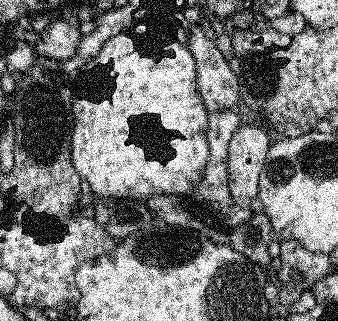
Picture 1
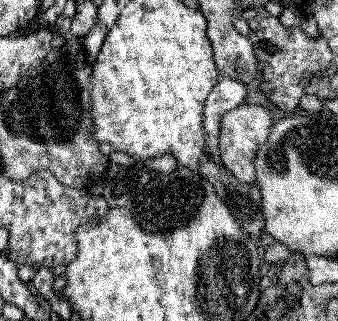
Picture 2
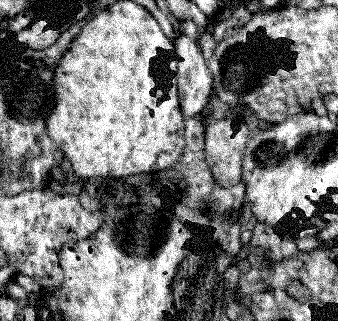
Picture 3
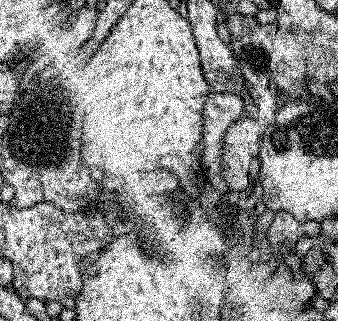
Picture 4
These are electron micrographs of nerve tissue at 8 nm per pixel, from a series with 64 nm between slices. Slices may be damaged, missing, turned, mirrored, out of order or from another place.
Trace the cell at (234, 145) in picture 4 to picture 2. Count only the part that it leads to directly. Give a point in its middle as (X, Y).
(246, 125)

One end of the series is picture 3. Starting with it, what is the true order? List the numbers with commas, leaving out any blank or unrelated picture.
3, 1, 4, 2

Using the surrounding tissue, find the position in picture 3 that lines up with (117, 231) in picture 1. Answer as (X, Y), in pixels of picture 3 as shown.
(94, 211)

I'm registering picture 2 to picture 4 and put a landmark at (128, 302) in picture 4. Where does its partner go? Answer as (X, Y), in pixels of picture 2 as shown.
(124, 275)

